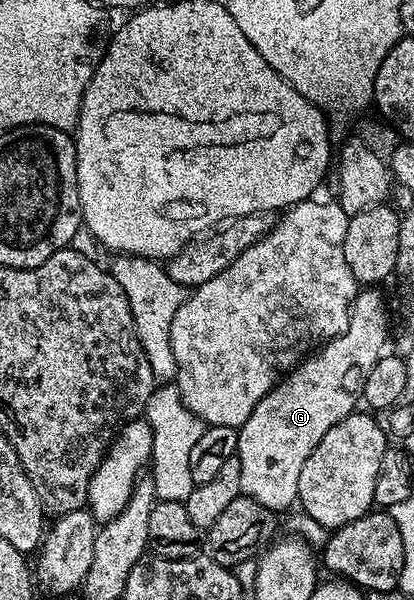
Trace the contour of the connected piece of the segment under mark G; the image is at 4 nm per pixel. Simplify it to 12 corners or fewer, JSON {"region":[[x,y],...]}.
{"region":[[361,289],[346,332],[239,427],[240,492],[283,512],[318,440],[357,409],[388,342]]}

